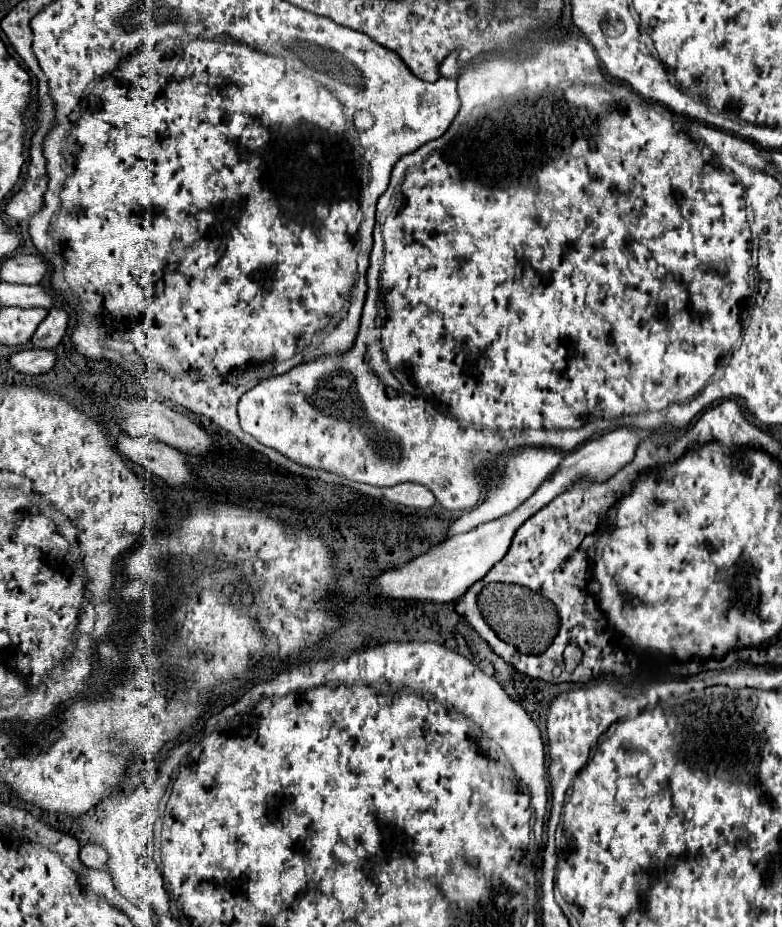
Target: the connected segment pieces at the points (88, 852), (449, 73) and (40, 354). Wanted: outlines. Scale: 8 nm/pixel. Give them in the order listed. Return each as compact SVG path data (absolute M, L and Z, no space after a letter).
M82 846L80 848L80 860L84 866L88 868L94 868L94 870L106 870L106 862L108 862L108 856L106 856L106 850L100 848L100 846Z
M452 52L444 62L442 62L442 66L440 66L440 72L442 72L442 76L446 76L446 78L454 78L454 76L458 76L458 72L460 72L460 64L458 64L458 52Z
M24 350L24 352L14 352L8 358L8 368L22 372L22 374L42 374L48 372L56 362L56 354L50 350Z

